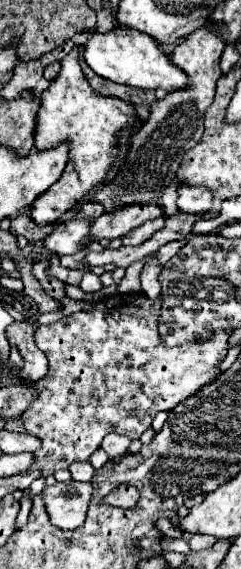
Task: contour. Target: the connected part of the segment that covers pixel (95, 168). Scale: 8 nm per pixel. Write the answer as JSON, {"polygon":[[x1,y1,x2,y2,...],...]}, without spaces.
{"polygon":[[74,46,62,60,62,68,56,80,52,80,50,88,42,92,36,136,37,150,52,149,58,142,70,140,68,164,60,180,54,186,50,186,50,190,40,194,36,202,30,206,30,218,40,226,54,224,92,188,100,186,106,180,106,174,110,172,118,156,118,134,122,132,122,128,130,128,136,120,138,112,134,104,120,98,102,96,86,82,86,76,78,62,78,46]]}

